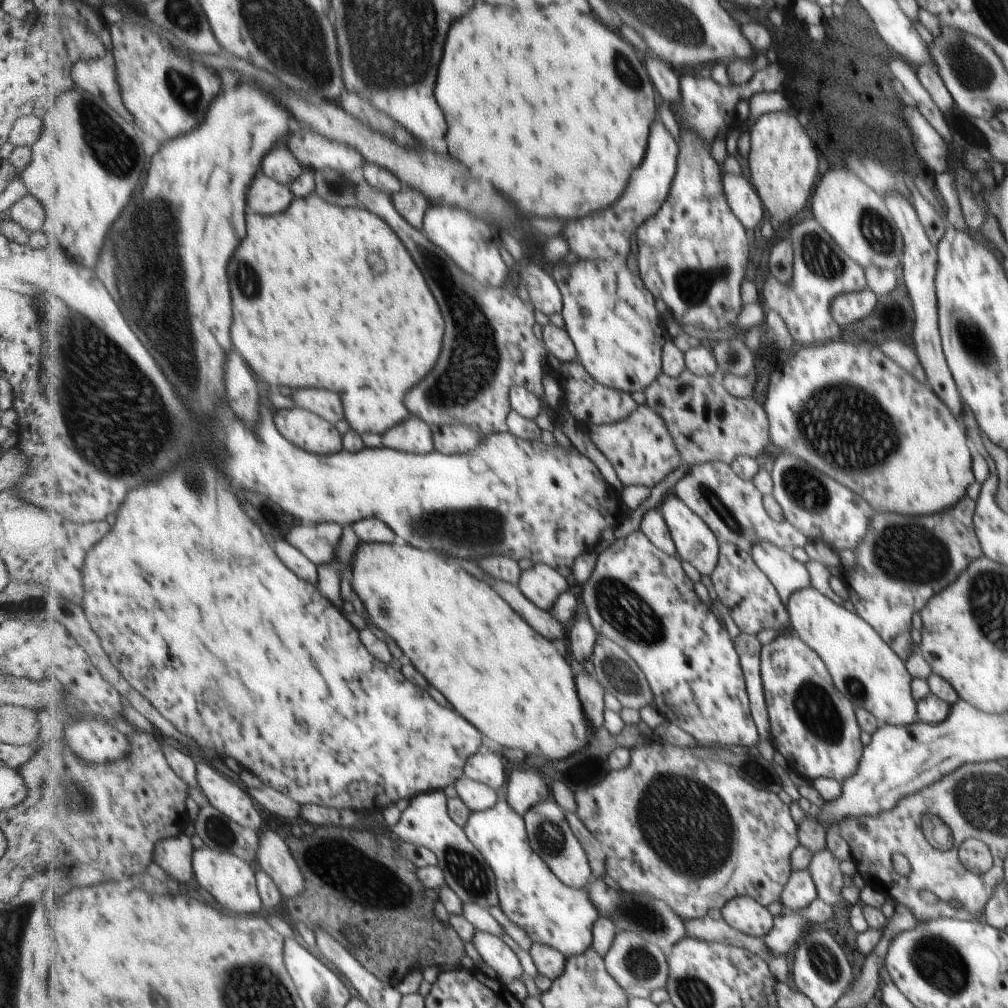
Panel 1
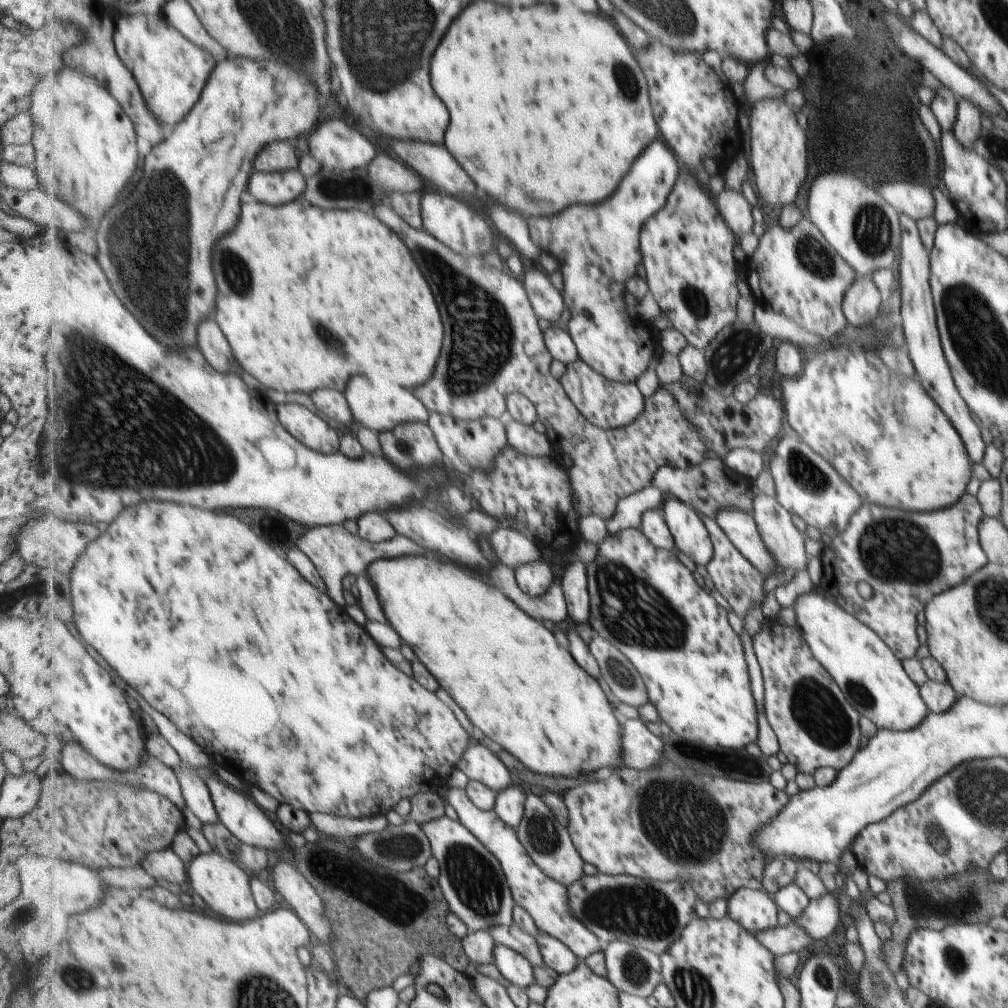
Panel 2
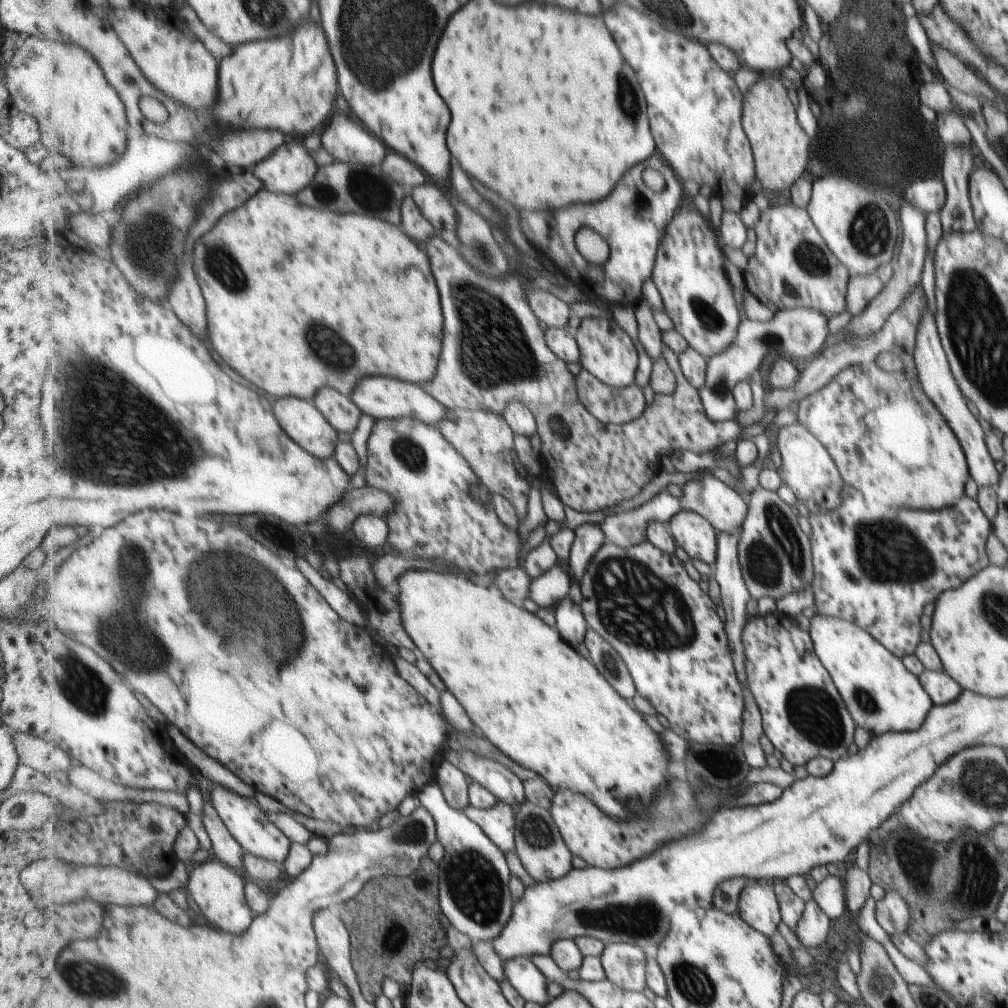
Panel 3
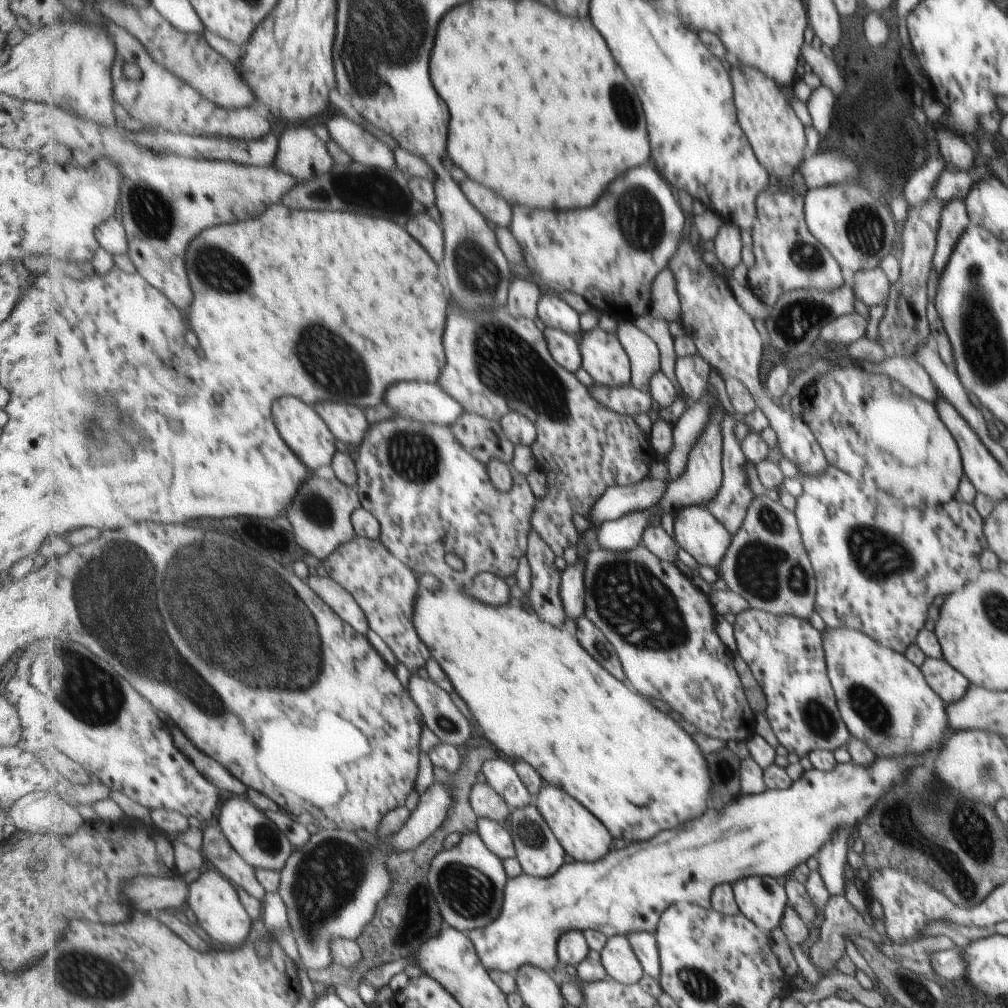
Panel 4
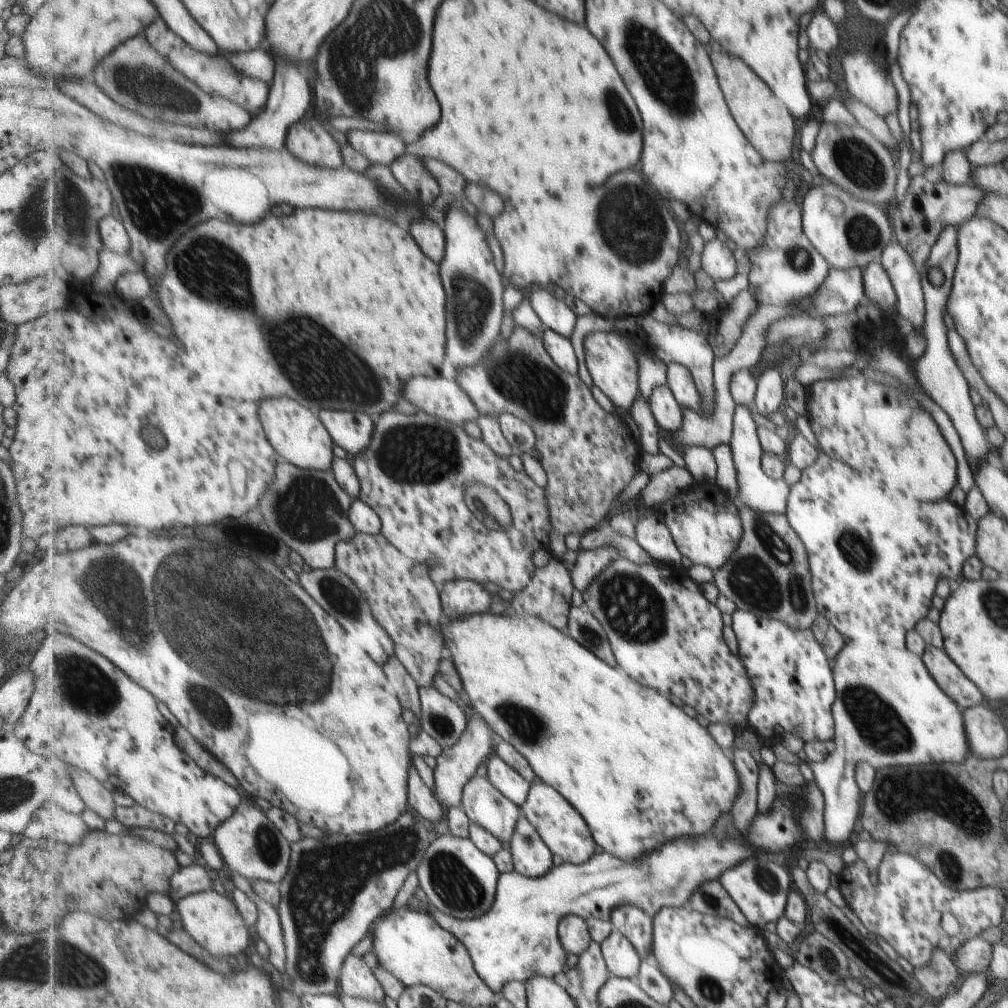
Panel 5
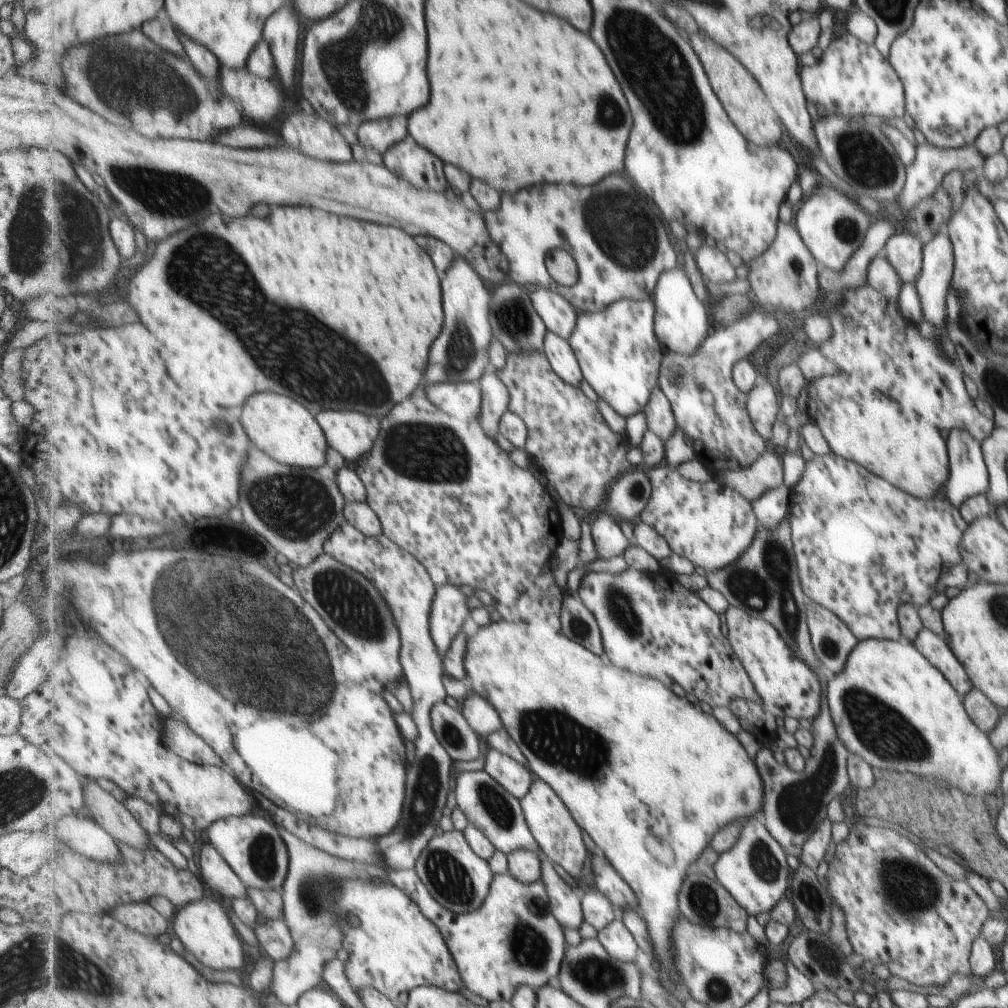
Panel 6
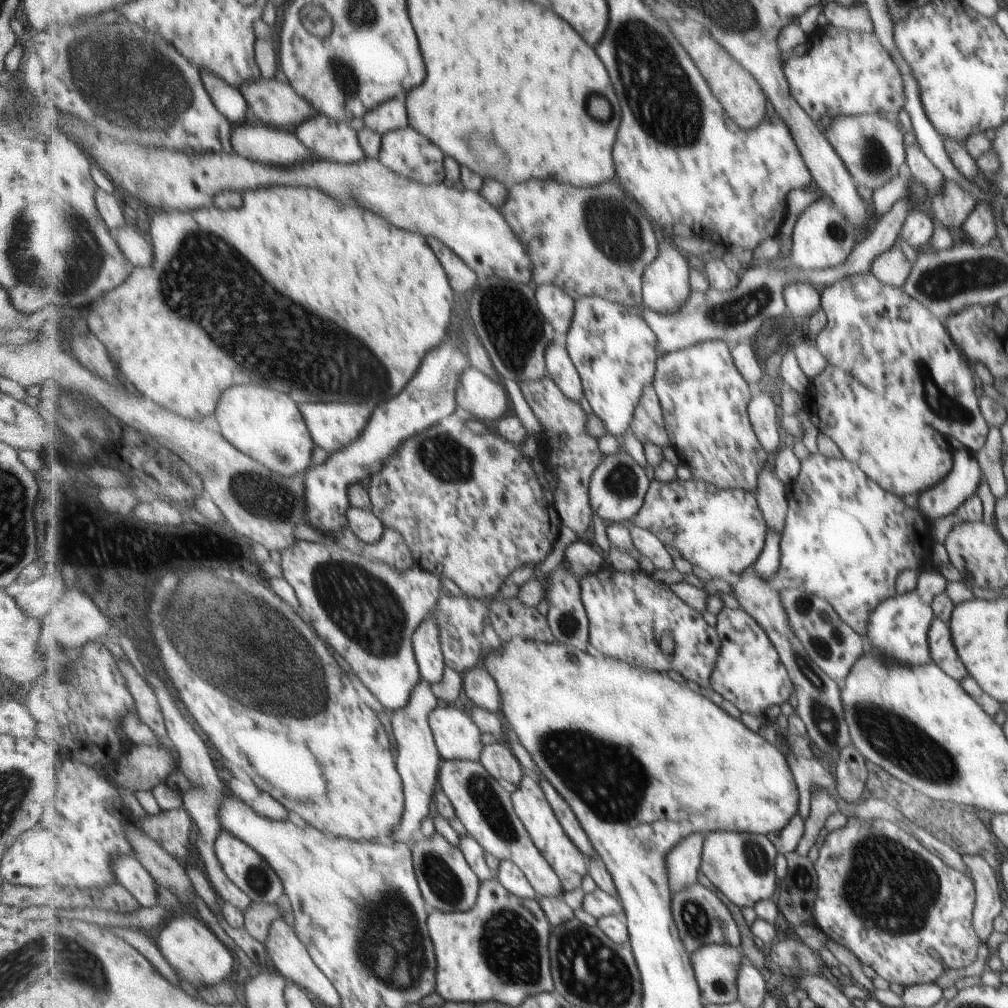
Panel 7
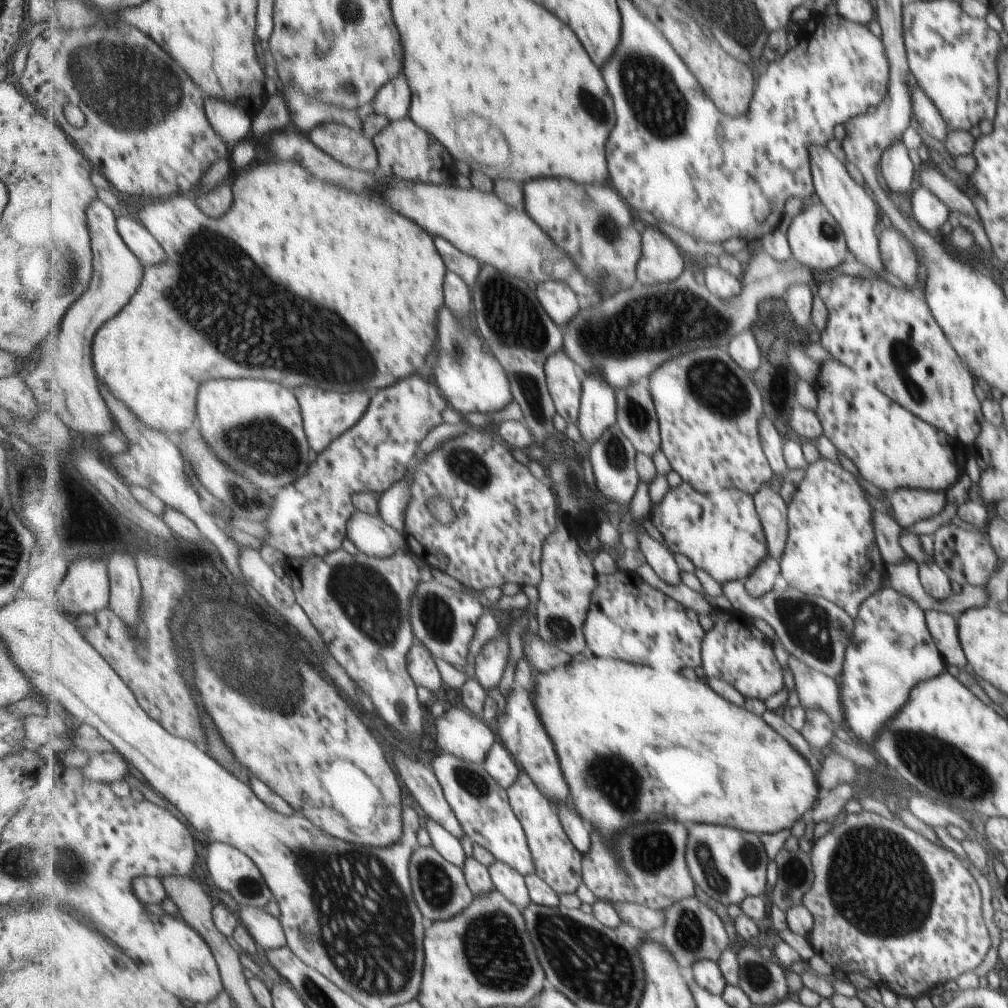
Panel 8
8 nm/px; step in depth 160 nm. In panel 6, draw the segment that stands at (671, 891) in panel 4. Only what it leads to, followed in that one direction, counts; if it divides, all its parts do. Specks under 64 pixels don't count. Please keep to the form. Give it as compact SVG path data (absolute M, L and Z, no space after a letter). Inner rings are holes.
M392 871L393 884L403 889L431 919L446 938L455 957L464 986L473 994L493 1001L512 1002L523 985L539 990L555 983L566 960L568 944L563 926L555 918L545 881L523 884L510 872L494 875L490 893L475 912L455 914L431 896L417 871Z

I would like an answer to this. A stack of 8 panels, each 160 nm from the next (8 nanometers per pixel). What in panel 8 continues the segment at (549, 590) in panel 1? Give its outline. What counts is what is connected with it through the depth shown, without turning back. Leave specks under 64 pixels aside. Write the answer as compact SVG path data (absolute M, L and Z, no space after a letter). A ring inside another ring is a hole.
M413 645L408 656L408 669L418 686L439 690L443 686L443 678L439 666L435 664L432 652L423 645Z

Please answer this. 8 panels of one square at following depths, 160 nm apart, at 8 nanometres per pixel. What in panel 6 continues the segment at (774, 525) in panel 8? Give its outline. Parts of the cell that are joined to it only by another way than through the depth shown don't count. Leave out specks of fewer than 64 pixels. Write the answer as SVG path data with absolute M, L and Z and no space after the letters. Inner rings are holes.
M767 449L747 467L712 474L716 483L729 487L740 495L752 499L765 489L782 483L781 462L774 450Z

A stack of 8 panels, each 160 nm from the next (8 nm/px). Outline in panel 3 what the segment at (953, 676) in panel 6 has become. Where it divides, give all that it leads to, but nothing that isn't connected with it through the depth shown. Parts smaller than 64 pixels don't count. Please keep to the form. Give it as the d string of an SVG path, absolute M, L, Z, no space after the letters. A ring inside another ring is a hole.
M924 671L918 676L923 692L929 697L933 706L953 702L963 690L947 673L941 671Z

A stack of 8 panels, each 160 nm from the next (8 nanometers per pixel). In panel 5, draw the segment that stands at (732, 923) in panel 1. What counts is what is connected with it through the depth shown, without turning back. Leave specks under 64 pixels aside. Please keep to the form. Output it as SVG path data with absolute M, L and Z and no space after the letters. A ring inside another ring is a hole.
M757 854L755 858L749 858L739 866L732 866L725 874L721 874L719 882L734 899L749 925L764 929L767 922L777 921L783 914L783 908L786 908L785 894L789 890L789 874L773 862L771 854Z

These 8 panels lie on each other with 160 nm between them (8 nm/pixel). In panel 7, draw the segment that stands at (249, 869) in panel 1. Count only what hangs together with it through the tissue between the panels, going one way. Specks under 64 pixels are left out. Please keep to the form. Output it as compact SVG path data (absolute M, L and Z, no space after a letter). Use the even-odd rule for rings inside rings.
M185 914L177 918L168 918L156 935L155 943L157 942L163 956L167 956L167 960L177 968L177 972L181 972L195 986L203 986L203 984L209 986L226 980L235 966L233 951L219 940L219 936L202 919L195 915Z

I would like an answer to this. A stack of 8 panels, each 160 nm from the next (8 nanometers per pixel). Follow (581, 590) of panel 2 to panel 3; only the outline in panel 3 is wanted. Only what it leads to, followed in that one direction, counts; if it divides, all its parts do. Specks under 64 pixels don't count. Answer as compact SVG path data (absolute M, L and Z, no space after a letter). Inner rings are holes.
M583 524L575 532L576 539L564 567L570 578L577 581L580 586L586 573L585 570L591 564L591 558L599 552L607 540L600 524Z

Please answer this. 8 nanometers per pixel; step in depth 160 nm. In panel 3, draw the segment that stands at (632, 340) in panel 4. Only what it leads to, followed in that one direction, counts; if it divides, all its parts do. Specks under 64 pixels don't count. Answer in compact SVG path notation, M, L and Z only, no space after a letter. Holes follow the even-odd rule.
M645 298L637 306L638 340L643 345L652 362L655 362L664 354L664 342L662 340L662 330L659 330L651 309L651 305Z

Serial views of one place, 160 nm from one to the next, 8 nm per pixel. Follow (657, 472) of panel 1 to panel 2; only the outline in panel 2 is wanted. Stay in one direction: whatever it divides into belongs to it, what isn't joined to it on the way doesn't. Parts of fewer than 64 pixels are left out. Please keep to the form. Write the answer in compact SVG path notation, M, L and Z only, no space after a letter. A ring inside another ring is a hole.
M385 202L375 208L375 214L407 238L407 246L415 250L415 260L423 274L427 274L427 282L431 282L431 290L435 290L435 298L439 298L439 308L443 310L447 342L443 346L443 358L439 358L439 370L435 370L431 380L413 390L431 414L451 414L455 398L463 396L475 404L481 402L479 398L487 398L481 404L487 404L489 412L493 408L496 419L506 420L510 415L510 394L524 394L537 407L540 419L545 420L549 440L573 460L573 466L567 471L573 482L576 506L583 502L583 510L578 511L585 516L595 514L606 521L615 516L619 500L651 485L659 468L669 465L688 469L706 460L709 447L695 430L694 423L682 413L677 399L665 388L645 398L643 412L631 424L610 429L593 425L573 404L562 382L551 374L551 362L555 358L547 348L545 333L541 332L538 314L522 278L515 277L506 268L501 271L479 257L462 257L433 238L429 231L419 232L409 226Z

